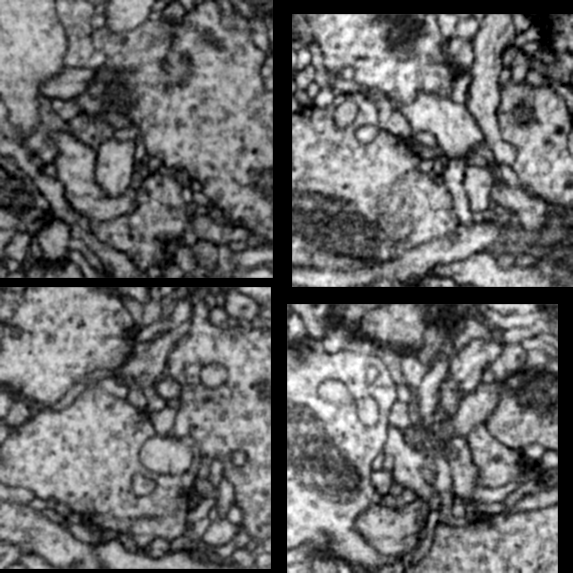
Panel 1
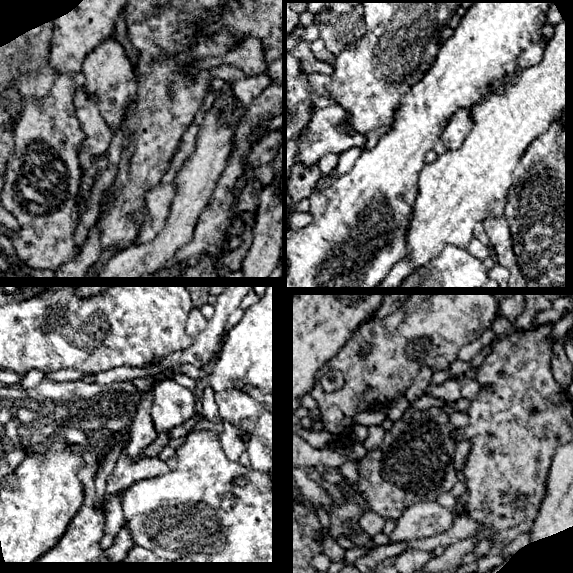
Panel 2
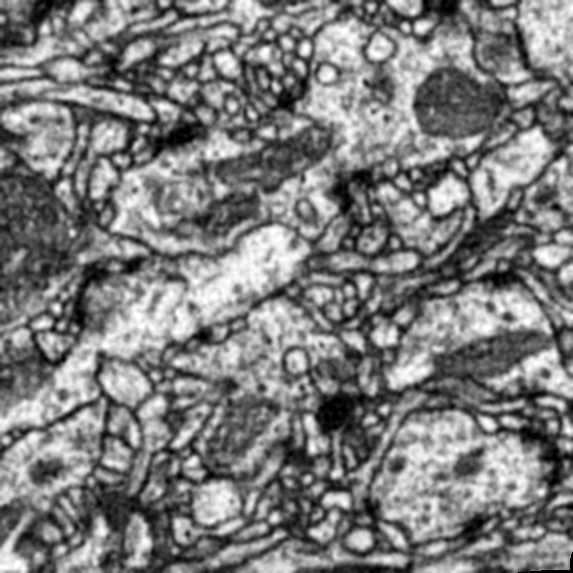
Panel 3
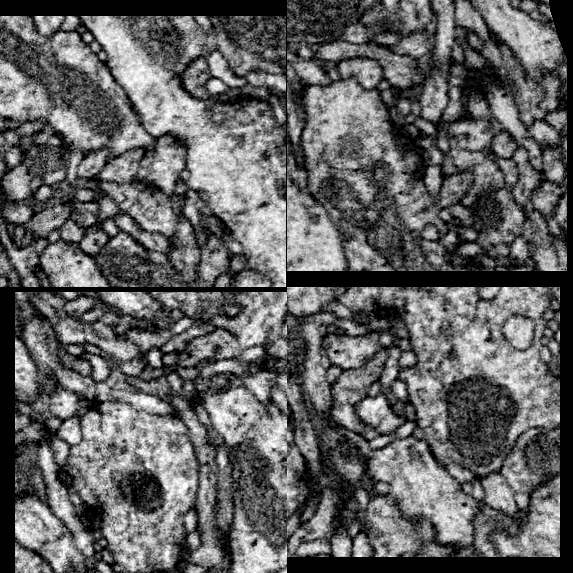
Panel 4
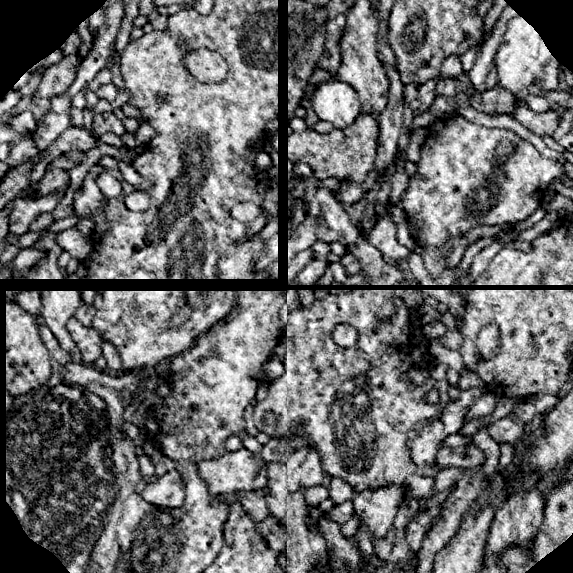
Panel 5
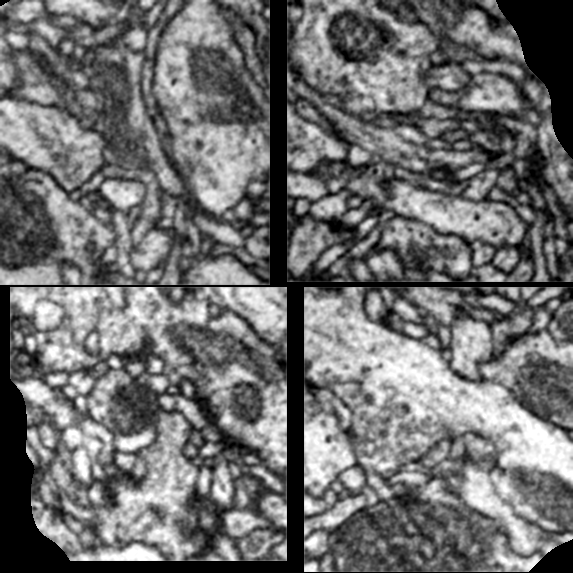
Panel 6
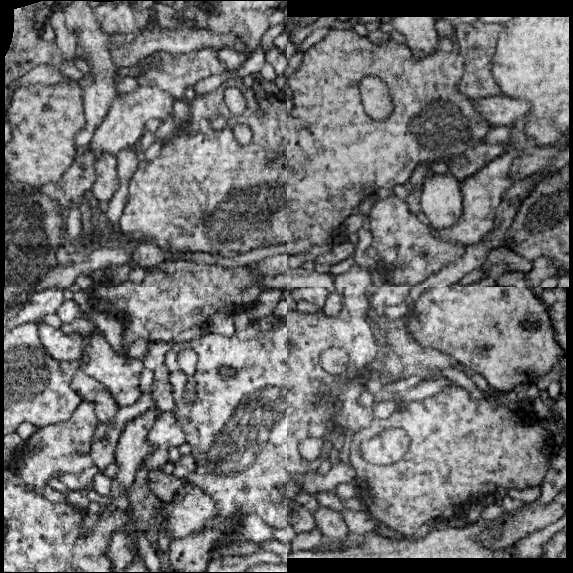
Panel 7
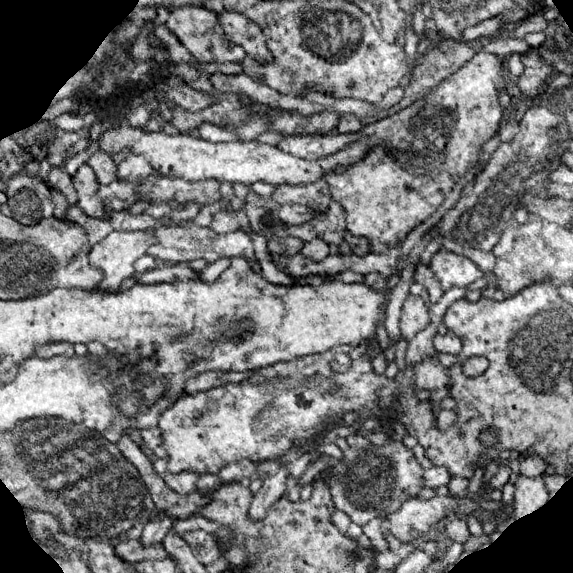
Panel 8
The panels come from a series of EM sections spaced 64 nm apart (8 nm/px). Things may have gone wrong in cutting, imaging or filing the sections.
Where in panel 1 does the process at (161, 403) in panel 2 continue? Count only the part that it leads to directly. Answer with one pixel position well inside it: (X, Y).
(115, 157)

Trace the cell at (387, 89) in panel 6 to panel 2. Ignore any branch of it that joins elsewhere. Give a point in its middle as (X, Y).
(40, 189)

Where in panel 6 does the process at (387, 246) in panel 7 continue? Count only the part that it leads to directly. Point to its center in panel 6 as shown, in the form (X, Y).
(150, 211)

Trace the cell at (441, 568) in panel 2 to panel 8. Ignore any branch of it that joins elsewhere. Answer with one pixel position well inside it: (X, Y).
(410, 567)

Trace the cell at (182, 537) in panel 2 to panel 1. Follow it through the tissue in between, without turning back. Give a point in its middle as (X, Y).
(296, 185)

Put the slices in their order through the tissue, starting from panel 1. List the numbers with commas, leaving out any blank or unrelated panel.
1, 7, 5, 3, 4, 6, 8, 2

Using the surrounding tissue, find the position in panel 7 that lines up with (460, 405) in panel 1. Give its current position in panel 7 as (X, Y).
(100, 386)

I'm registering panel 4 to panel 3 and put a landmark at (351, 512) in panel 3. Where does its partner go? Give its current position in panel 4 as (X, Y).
(86, 385)

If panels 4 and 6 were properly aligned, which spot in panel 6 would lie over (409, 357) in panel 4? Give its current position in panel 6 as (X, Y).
(111, 259)

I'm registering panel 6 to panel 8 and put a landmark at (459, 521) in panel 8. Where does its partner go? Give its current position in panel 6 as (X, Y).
(36, 404)

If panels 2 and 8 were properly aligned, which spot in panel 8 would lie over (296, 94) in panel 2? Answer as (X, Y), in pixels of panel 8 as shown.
(110, 200)

